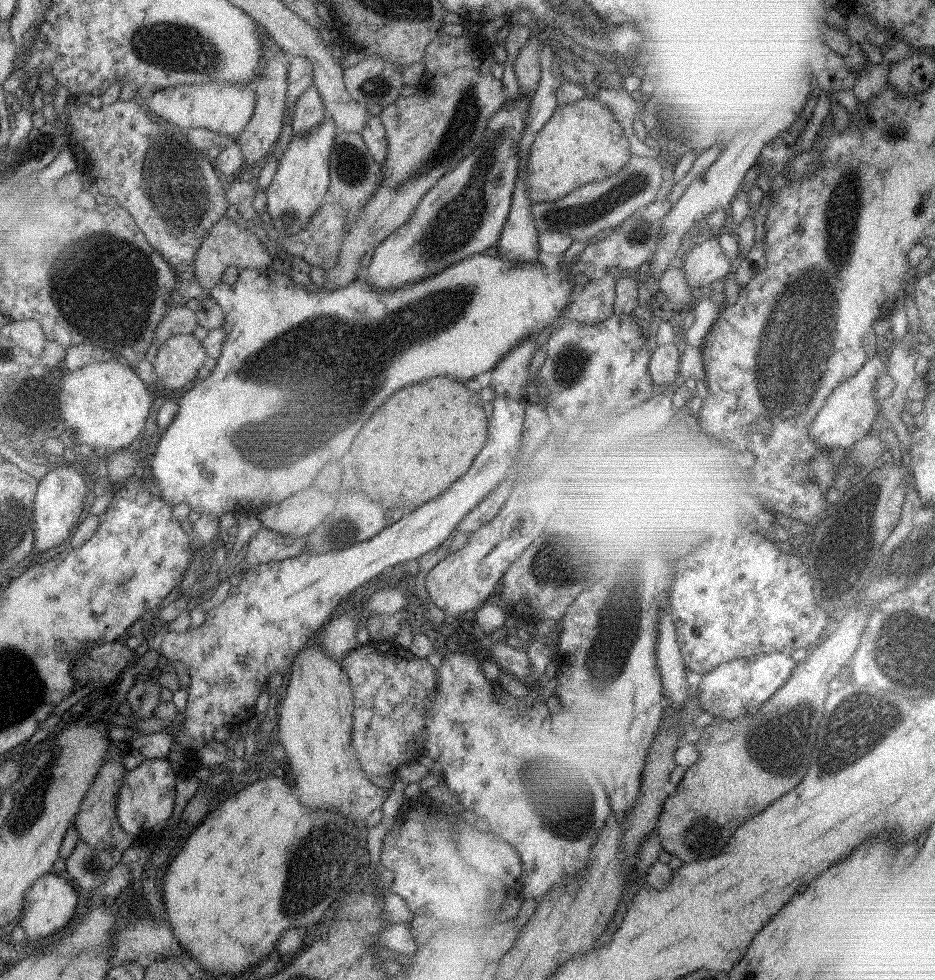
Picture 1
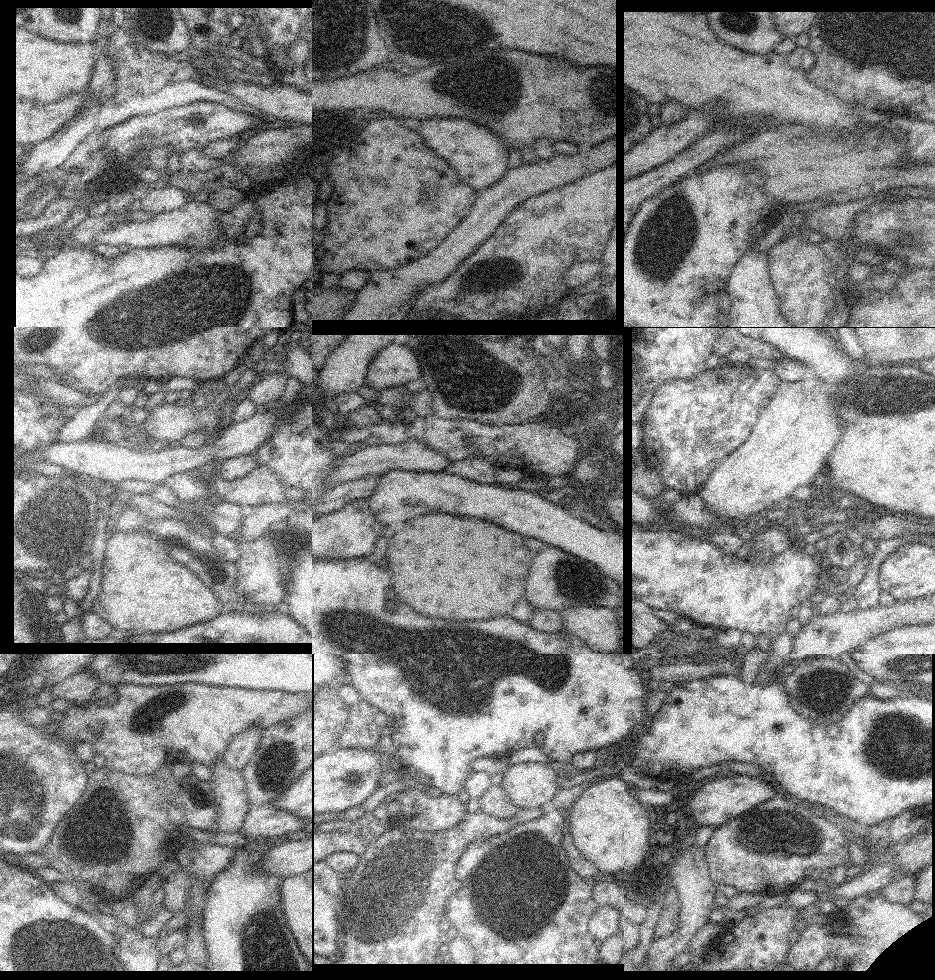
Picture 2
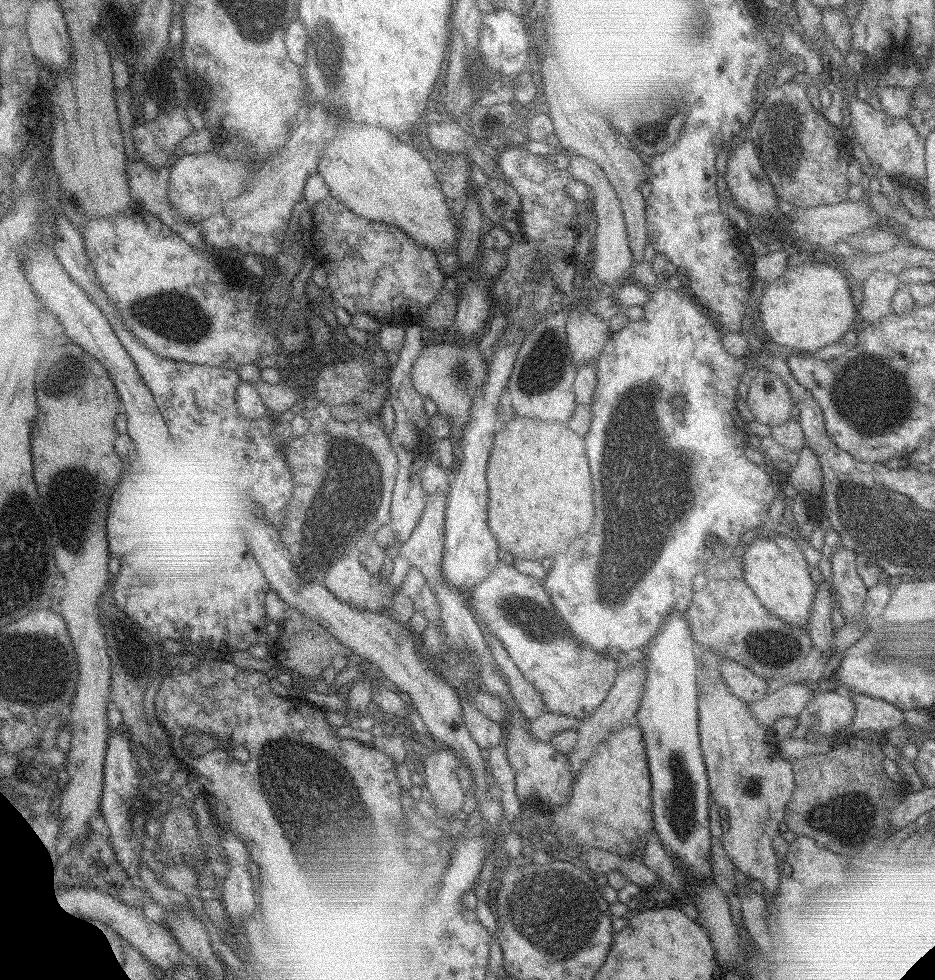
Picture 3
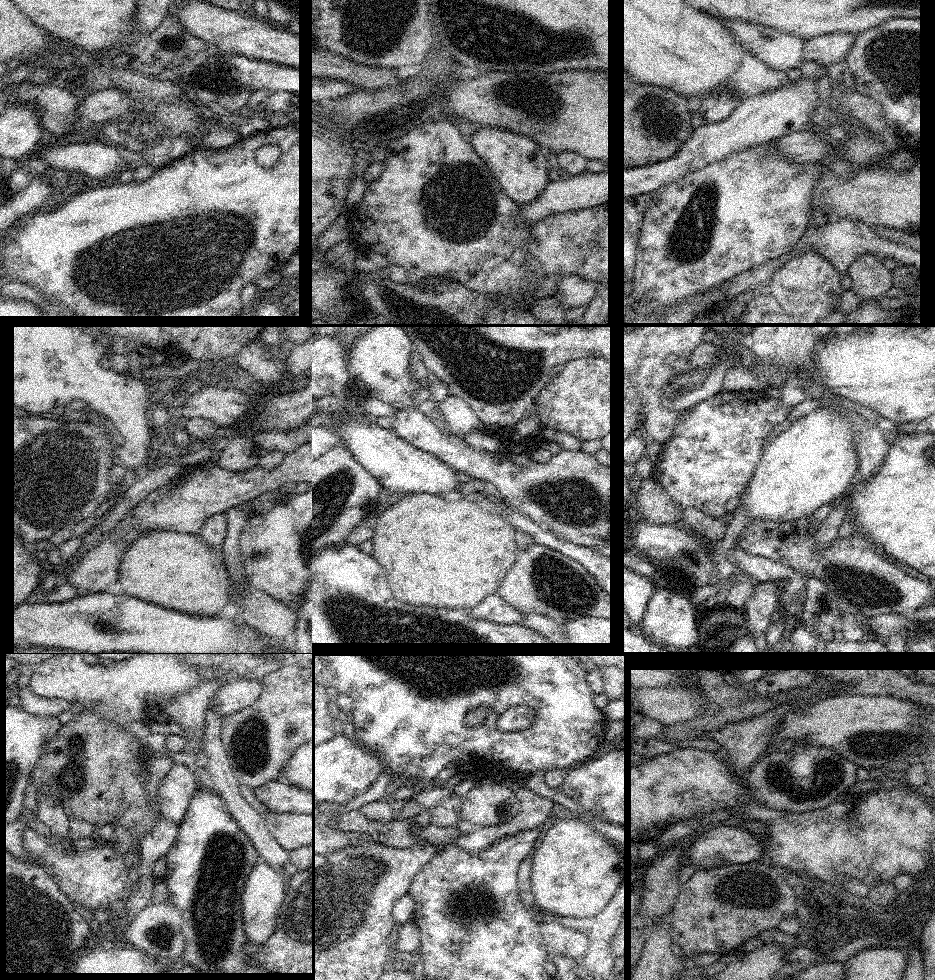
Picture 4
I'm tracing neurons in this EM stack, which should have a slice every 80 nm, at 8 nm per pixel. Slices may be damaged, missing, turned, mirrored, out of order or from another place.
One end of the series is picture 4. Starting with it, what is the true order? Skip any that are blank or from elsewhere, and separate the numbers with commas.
4, 3, 2, 1

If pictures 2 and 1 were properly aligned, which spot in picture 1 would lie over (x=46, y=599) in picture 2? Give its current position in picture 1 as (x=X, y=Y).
(x=623, y=67)

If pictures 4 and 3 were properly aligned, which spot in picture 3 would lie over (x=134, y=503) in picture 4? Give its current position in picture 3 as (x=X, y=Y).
(x=560, y=825)

